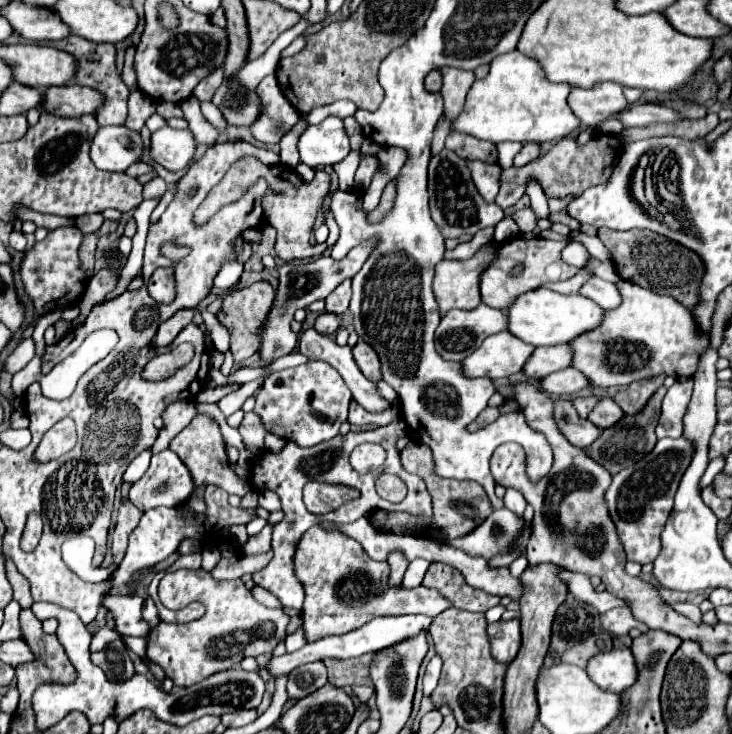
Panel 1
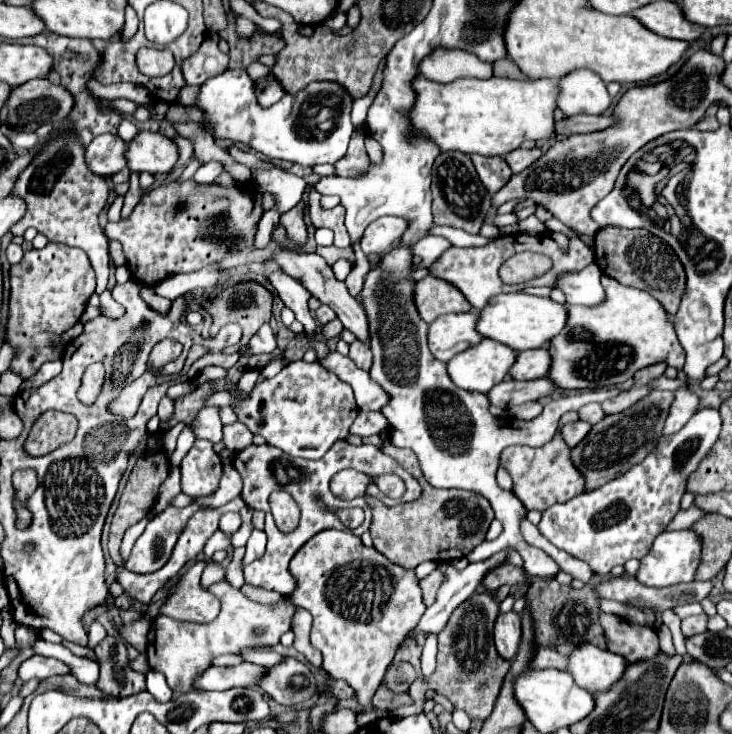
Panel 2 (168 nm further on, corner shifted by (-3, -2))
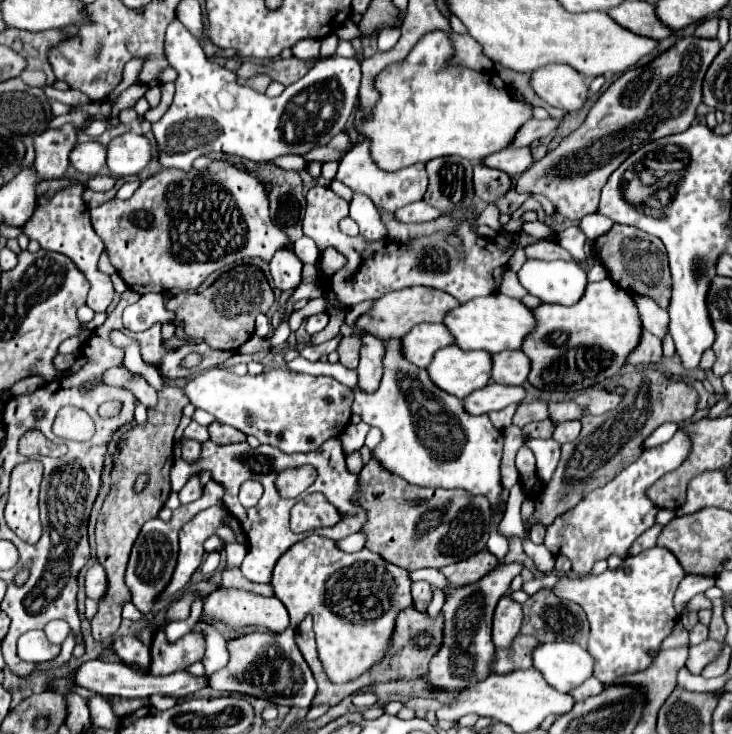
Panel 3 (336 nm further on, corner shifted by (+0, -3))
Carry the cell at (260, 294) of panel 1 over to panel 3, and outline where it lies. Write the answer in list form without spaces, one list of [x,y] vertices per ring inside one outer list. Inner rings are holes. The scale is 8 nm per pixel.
[[[240,264],[220,274],[204,292],[180,292],[166,302],[166,308],[174,312],[174,324],[182,326],[190,340],[198,338],[214,350],[238,350],[238,346],[254,334],[256,316],[268,312],[272,304],[274,292],[264,272],[252,264]]]

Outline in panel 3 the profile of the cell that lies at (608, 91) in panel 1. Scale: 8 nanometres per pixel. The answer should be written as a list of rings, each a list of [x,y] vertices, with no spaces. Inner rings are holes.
[[[566,64],[542,66],[530,74],[530,86],[534,94],[546,100],[550,106],[566,112],[580,110],[588,98],[588,84],[580,72]]]

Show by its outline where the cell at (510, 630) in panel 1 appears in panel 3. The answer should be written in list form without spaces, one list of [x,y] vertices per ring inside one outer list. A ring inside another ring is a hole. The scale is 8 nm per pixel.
[[[508,594],[500,598],[496,612],[494,612],[494,628],[492,628],[492,640],[496,648],[506,648],[510,642],[518,636],[522,622],[522,608],[516,600],[512,600]]]

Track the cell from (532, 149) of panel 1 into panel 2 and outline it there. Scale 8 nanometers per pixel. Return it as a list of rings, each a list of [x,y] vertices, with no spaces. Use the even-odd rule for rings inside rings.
[[[515,149],[511,153],[507,153],[507,165],[511,167],[513,173],[521,173],[523,169],[527,169],[531,163],[535,163],[541,157],[541,149]]]

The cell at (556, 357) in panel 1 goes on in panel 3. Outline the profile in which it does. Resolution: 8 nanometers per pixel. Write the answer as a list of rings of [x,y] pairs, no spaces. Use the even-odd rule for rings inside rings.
[[[506,350],[492,356],[492,380],[496,384],[520,386],[526,382],[530,362],[520,350]]]

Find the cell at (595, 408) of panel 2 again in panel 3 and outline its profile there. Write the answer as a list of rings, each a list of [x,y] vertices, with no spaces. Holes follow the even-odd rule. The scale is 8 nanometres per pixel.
[[[548,402],[548,412],[550,412],[550,420],[554,424],[564,422],[564,420],[580,420],[582,418],[582,410],[574,404],[574,402]]]

